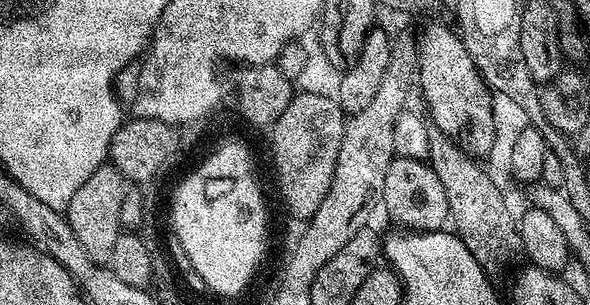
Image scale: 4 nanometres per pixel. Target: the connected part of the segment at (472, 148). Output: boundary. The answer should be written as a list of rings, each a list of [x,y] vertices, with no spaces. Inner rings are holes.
[[[428,23],[419,32],[416,44],[420,62],[418,87],[420,83],[424,103],[432,110],[430,119],[435,130],[441,131],[447,139],[457,143],[468,155],[481,157],[496,143],[493,96],[460,35],[452,27],[451,29],[444,23]]]

